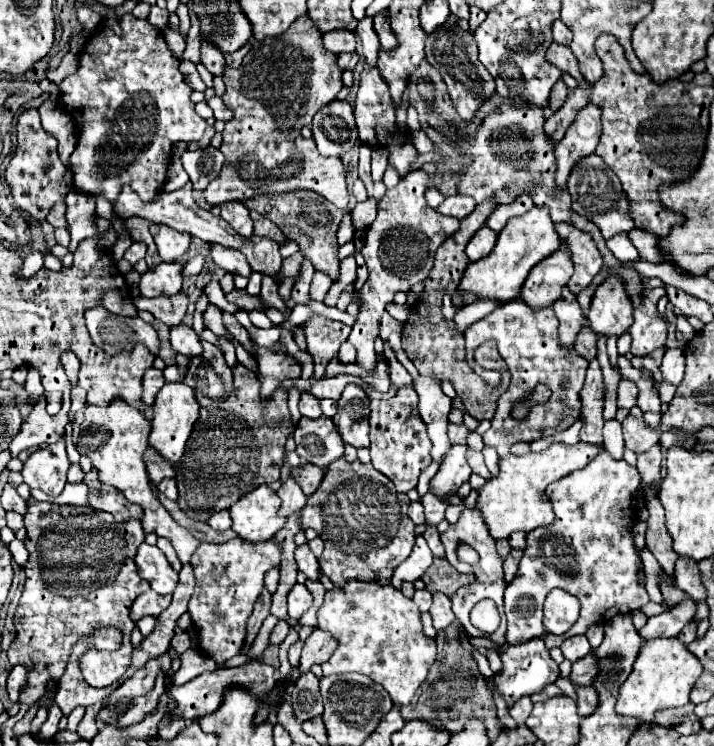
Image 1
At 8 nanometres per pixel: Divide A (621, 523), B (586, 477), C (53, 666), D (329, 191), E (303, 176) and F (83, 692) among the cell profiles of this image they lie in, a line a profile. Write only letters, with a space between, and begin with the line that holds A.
A B
C
D E
F

